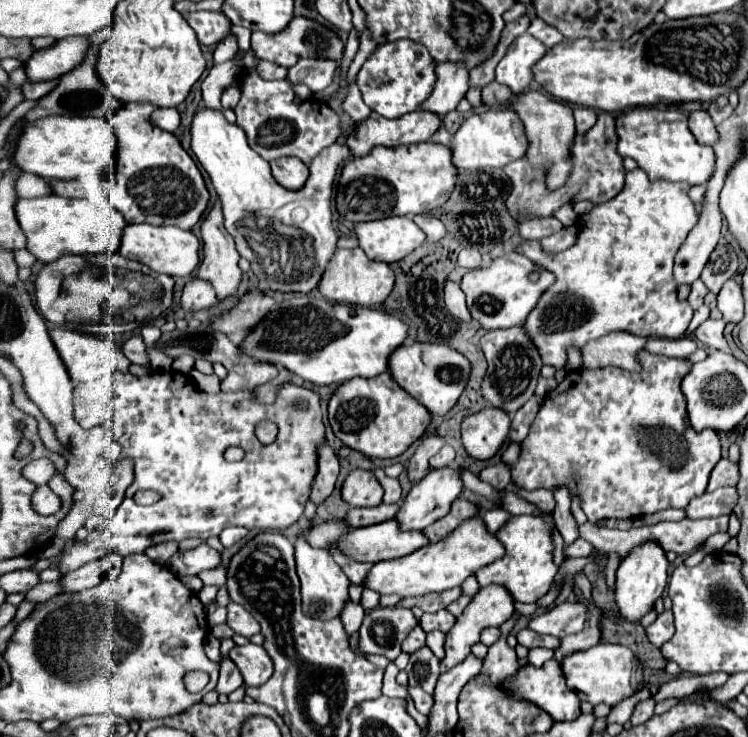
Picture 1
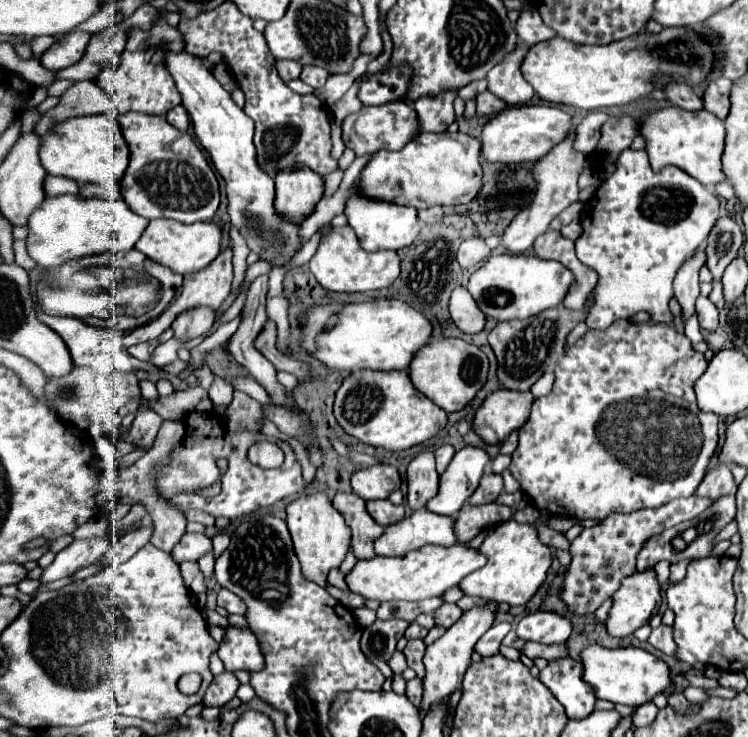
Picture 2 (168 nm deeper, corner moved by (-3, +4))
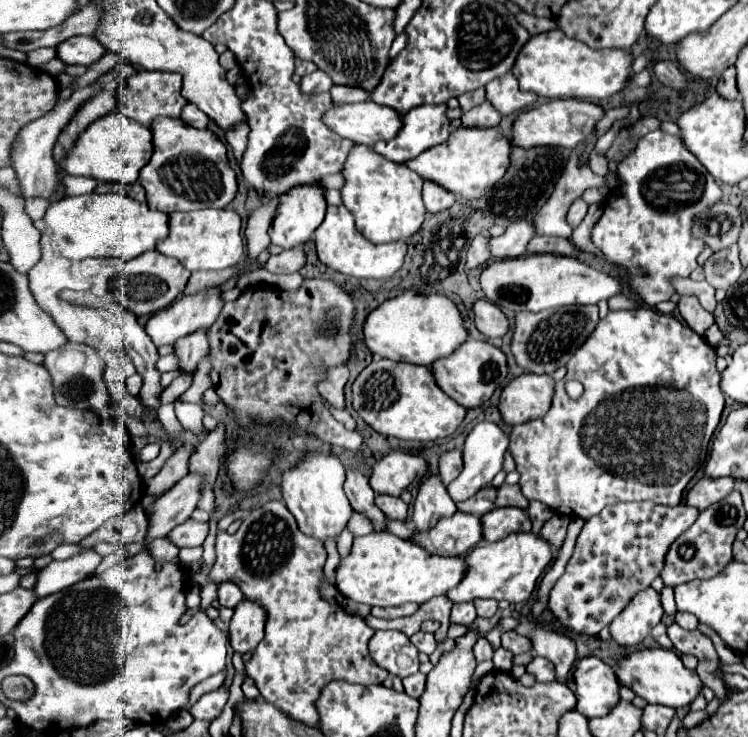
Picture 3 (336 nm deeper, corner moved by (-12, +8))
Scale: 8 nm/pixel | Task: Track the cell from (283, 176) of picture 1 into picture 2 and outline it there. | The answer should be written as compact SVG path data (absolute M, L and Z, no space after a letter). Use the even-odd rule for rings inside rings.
M309 167L281 169L275 177L277 209L287 221L303 221L323 197L323 179Z

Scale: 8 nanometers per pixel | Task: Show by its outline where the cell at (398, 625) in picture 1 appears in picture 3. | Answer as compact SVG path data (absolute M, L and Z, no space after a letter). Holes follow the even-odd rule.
M376 631L370 639L370 657L378 667L384 667L392 677L406 677L412 673L418 673L418 655L410 653L412 643L410 639L400 631ZM400 655L408 655L408 669L400 667L398 659Z

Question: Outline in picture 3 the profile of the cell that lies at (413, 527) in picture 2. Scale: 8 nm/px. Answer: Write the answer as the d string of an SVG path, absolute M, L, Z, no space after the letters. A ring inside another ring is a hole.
M456 511L450 519L440 519L432 531L416 533L414 541L434 555L458 557L482 541L480 523L480 517Z

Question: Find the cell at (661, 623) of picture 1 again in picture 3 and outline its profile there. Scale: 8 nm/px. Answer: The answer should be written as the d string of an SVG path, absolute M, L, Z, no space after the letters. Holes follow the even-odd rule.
M672 623L672 625L668 627L668 637L672 639L674 649L676 649L678 653L692 653L692 655L698 657L700 663L698 663L696 671L698 671L702 683L714 691L716 698L724 698L726 694L724 685L722 685L722 681L716 677L716 673L714 673L714 669L716 669L716 665L720 663L720 659L718 659L718 655L716 655L716 651L714 651L714 645L712 645L710 637L706 637L706 635L700 633L700 631L686 631L686 629L678 627L676 623Z

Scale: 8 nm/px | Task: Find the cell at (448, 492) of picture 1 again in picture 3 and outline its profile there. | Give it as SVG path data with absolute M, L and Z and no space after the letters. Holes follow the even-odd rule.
M490 421L476 423L476 427L466 437L466 445L464 445L464 469L446 487L448 489L448 495L452 497L454 503L464 501L464 499L470 499L476 491L480 491L482 487L486 487L496 477L496 473L502 469L504 453L508 451L508 443L510 443L508 433L504 433L496 423L490 423Z

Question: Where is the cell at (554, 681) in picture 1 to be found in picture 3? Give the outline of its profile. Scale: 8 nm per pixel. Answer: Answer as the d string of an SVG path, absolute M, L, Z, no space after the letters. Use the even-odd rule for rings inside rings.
M596 657L576 661L576 671L572 671L572 683L568 687L578 699L576 709L590 719L608 715L620 701L620 683L614 669Z

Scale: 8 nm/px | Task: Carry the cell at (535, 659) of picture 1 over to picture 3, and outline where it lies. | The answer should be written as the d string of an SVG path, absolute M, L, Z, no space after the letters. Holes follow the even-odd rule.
M534 657L528 665L526 665L526 673L534 675L538 683L550 683L556 679L556 673L552 671L552 663L544 657Z

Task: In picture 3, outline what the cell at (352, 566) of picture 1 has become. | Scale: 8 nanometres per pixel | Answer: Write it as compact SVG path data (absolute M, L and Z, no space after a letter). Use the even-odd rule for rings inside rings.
M350 467L346 471L346 483L344 483L344 493L352 505L352 509L364 513L372 523L374 523L374 529L376 531L384 531L384 523L386 523L386 517L384 513L374 505L374 491L368 483L368 477L356 469L356 467Z

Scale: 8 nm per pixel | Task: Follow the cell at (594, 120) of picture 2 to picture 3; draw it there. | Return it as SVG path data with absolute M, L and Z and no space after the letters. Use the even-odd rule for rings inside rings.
M582 145L576 147L570 155L570 161L564 169L564 175L556 183L554 193L544 203L544 207L534 215L534 233L536 235L556 235L570 237L572 227L566 223L568 207L584 193L588 187L605 186L602 177L596 177L588 165L578 163L578 155L582 153Z

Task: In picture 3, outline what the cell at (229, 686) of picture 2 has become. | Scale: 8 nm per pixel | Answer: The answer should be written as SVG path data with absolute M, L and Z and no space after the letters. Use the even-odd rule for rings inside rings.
M220 687L216 691L212 691L212 693L206 693L198 703L194 703L190 713L192 713L194 719L214 721L222 713L226 701L228 701L228 689Z

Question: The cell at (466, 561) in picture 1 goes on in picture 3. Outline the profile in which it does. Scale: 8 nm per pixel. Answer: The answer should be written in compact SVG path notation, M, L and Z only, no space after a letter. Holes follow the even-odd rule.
M376 533L356 537L348 557L342 557L336 567L336 589L364 605L378 607L398 607L408 601L396 599L426 599L448 593L456 583L460 583L464 575L464 559L462 557L438 557L428 553L416 543L400 539L392 533Z

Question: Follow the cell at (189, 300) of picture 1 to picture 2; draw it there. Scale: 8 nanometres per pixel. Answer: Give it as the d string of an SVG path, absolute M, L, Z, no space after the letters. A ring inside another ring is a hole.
M195 307L195 309L181 311L171 327L175 331L175 337L185 341L185 339L195 339L201 333L209 331L213 321L215 321L213 307Z

